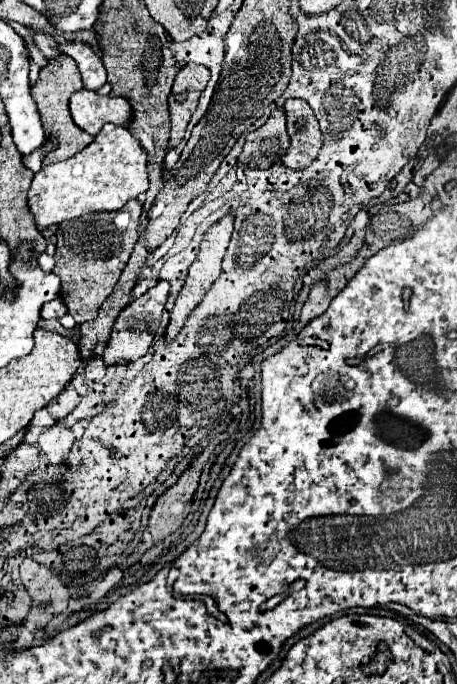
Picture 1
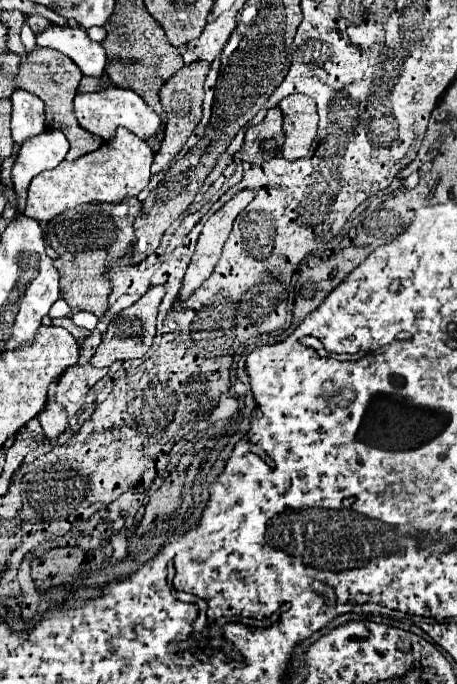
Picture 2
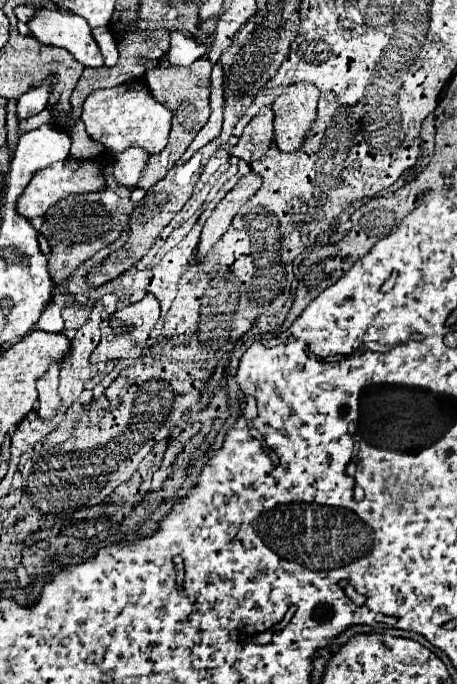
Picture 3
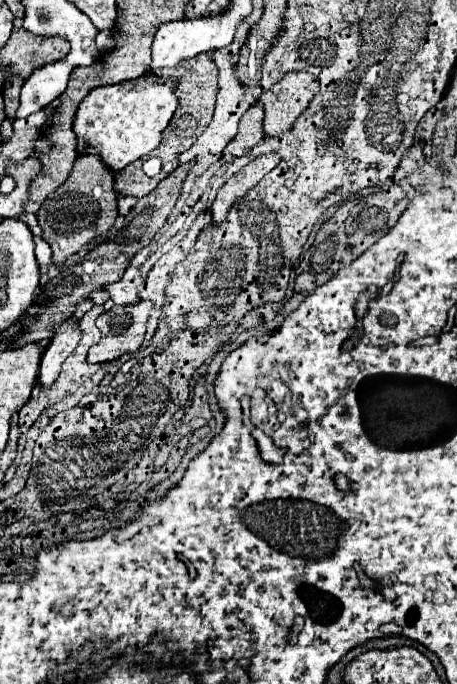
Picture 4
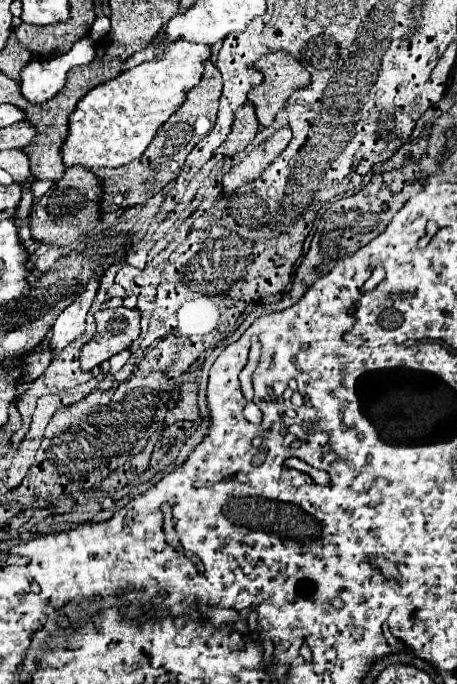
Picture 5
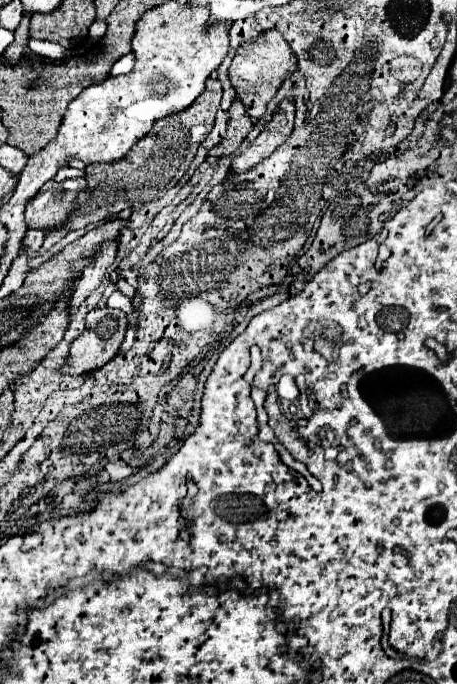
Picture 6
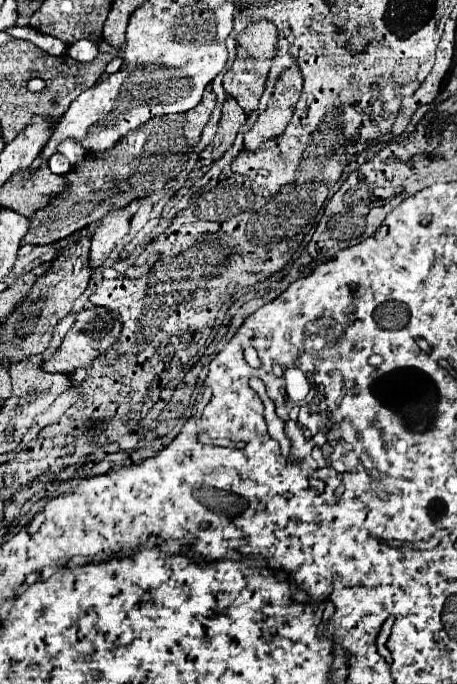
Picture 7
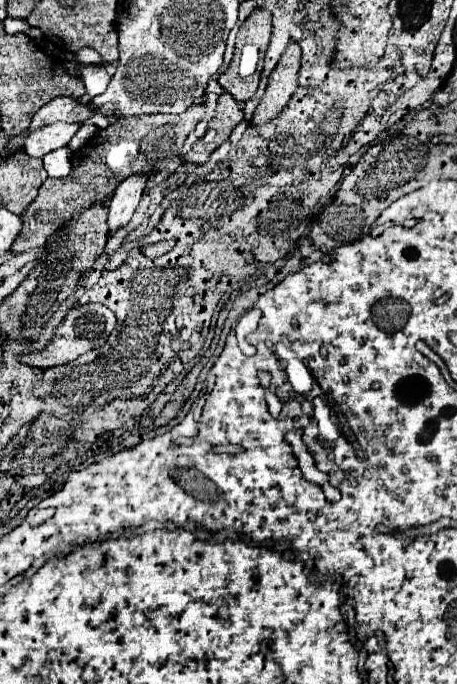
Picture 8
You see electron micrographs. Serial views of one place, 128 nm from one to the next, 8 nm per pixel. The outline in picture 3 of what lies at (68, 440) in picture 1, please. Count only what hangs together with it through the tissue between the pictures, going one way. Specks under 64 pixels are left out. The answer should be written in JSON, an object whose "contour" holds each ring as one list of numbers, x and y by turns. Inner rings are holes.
{"contour":[[60,362,52,364,52,370,48,370,40,380,38,380,38,416,42,420,52,420,58,410,62,408,62,400,58,396,58,370]]}

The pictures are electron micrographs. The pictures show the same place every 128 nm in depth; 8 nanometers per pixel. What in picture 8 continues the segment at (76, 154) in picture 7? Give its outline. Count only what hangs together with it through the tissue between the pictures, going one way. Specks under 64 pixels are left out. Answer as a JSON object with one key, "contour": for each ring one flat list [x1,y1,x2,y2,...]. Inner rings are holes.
{"contour":[[52,124,46,130,40,128,40,130,32,132,32,136,28,136,24,152,28,156,42,158,44,154,48,154,52,150,64,148,64,146,70,144,72,136,78,132,80,126,82,124]]}

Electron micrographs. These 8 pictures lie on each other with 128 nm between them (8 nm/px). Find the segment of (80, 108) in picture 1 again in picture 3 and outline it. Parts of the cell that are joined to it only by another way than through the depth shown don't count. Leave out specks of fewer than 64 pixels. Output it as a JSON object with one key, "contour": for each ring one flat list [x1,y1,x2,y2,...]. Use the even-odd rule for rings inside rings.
{"contour":[[130,80,122,86,110,90,94,90,82,110,82,122,94,140,100,140,108,152,122,152,128,146,140,146,150,154,160,152,170,134,170,118,168,108,158,104,148,92,148,86,140,80]]}

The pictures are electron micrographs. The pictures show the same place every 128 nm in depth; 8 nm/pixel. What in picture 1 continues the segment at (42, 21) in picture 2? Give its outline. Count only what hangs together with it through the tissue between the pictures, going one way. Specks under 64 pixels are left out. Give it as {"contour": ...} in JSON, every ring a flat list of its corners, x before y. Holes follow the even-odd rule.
{"contour":[[34,32,34,42,36,42,36,46,42,50,42,54,44,54,48,60,56,60,56,58,60,56,58,42,54,40,52,34,46,34,46,32]]}

